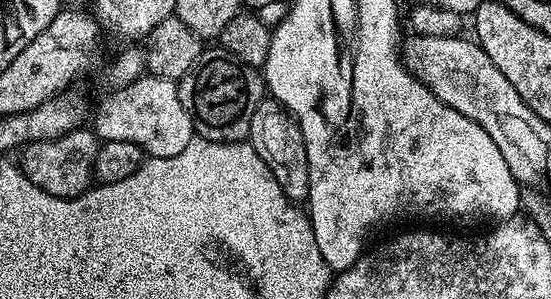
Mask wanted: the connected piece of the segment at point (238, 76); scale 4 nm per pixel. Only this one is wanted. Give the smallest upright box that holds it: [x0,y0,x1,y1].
[177,47,264,141]

